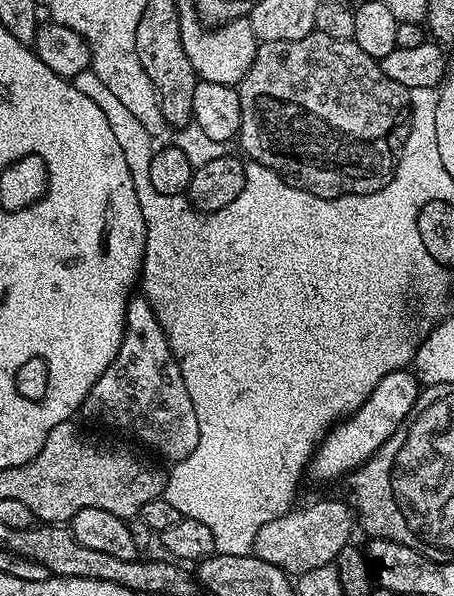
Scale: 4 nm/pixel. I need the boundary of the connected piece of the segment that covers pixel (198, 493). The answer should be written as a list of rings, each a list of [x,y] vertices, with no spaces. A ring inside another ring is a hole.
[[[253,163],[246,165],[244,191],[240,191],[240,195],[236,195],[236,199],[232,199],[232,203],[228,203],[228,207],[218,209],[215,213],[202,212],[193,208],[189,200],[182,195],[162,195],[159,197],[156,187],[148,187],[148,183],[144,185],[144,183],[138,182],[139,179],[132,179],[136,199],[140,205],[140,215],[143,216],[144,227],[146,228],[146,246],[144,247],[144,259],[142,260],[142,272],[140,274],[140,293],[152,307],[160,327],[166,333],[172,355],[180,367],[184,387],[188,387],[188,399],[192,399],[192,411],[196,411],[196,423],[200,427],[200,439],[196,443],[196,451],[192,451],[190,457],[177,462],[171,468],[174,470],[169,470],[164,496],[168,503],[172,503],[172,507],[176,507],[176,511],[180,511],[182,517],[196,519],[196,523],[204,523],[204,527],[208,527],[208,531],[212,531],[216,553],[249,557],[254,552],[254,540],[260,531],[260,527],[264,527],[264,523],[272,523],[272,519],[276,519],[280,515],[289,513],[295,504],[294,492],[298,489],[298,480],[304,477],[307,472],[310,459],[313,457],[319,441],[326,436],[331,427],[349,417],[362,406],[364,399],[368,399],[368,395],[372,395],[376,383],[380,383],[383,373],[386,373],[386,341],[382,341],[382,281],[386,281],[386,269],[406,269],[406,265],[410,265],[410,245],[418,245],[420,234],[410,233],[410,225],[386,225],[386,201],[358,201],[360,193],[348,193],[341,197],[317,197],[308,191],[288,185],[283,177],[276,175],[276,171]]]

